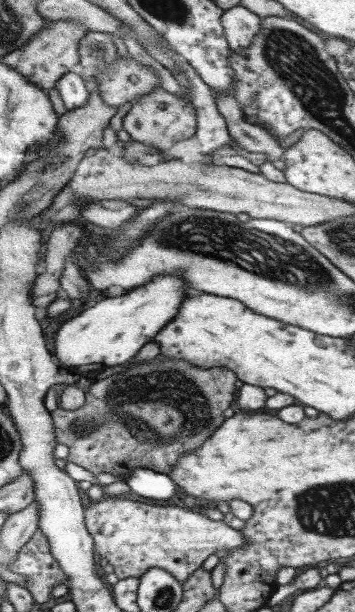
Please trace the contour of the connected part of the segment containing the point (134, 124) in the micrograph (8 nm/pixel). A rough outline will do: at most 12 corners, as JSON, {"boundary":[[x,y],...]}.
{"boundary":[[139,97],[122,129],[159,153],[196,131],[187,97]]}

